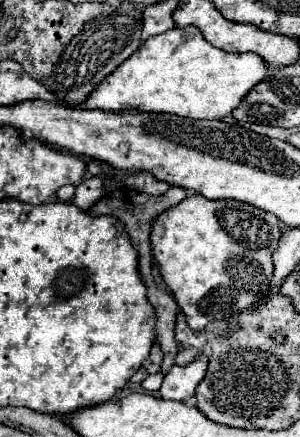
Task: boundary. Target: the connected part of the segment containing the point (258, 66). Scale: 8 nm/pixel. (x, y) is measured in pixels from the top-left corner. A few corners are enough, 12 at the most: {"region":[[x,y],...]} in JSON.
{"region":[[196,27],[144,41],[84,105],[224,119],[268,69]]}

